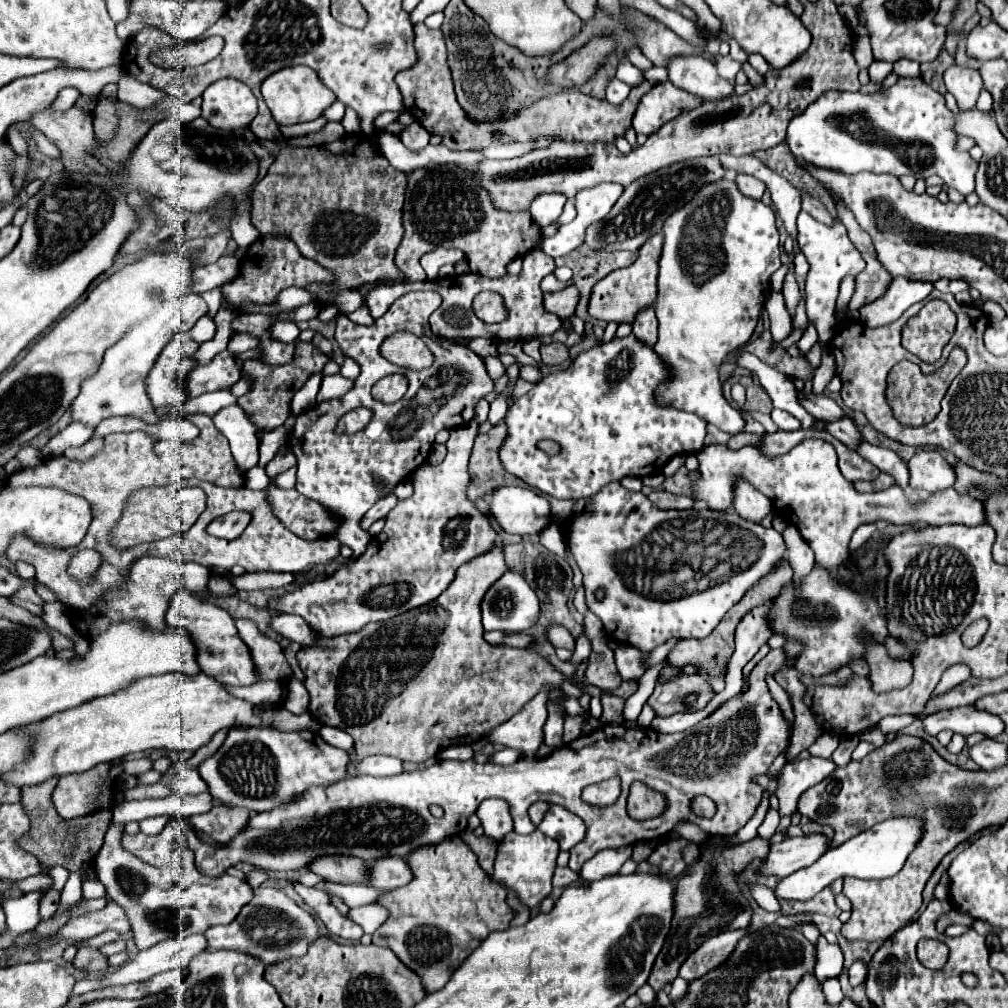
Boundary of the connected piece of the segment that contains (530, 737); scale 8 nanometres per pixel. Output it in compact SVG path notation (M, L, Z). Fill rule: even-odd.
M544 685L540 693L518 715L514 715L514 719L502 723L502 727L486 737L492 743L524 749L526 757L535 757L536 749L544 743L544 723L548 719L546 693L552 689L554 685Z

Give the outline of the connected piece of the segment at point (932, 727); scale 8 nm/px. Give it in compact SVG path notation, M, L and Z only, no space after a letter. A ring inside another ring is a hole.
M972 705L966 707L956 707L950 711L940 711L938 715L930 715L922 721L924 733L928 735L938 735L944 729L950 729L960 735L970 735L970 733L982 733L986 737L996 737L1002 733L1004 723L996 719L994 715L980 713Z

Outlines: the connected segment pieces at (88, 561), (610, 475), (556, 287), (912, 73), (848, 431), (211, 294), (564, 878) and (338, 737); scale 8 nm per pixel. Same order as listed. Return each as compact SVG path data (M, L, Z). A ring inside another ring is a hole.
M78 551L72 559L70 559L70 563L68 563L68 573L70 573L70 577L72 579L76 579L76 581L80 581L80 583L90 583L92 581L92 577L94 577L94 573L98 571L98 567L100 567L100 561L102 557L96 553L96 551Z
M634 335L612 339L610 343L582 351L568 369L546 371L546 379L536 383L526 395L518 397L512 409L508 409L508 437L500 449L502 465L506 471L546 495L576 501L596 495L604 485L620 481L622 477L646 477L658 473L676 455L698 453L704 447L706 423L702 423L698 415L654 405L654 387L664 379L664 375L666 367L662 367L662 359L654 355L652 347L642 347ZM542 439L560 443L562 451L554 457L546 455L536 447Z
M546 275L546 277L542 279L542 291L560 291L560 289L564 289L566 285L572 285L572 281L562 283L562 281L558 281L554 275Z
M898 59L893 64L893 71L898 77L902 77L902 75L906 75L906 77L922 77L920 75L920 65L916 61L912 61L912 59Z
M846 415L842 419L838 419L838 421L826 423L826 431L830 435L834 435L836 439L840 439L850 449L856 449L862 443L862 433L856 429L854 421L850 417L846 417Z
M222 285L210 290L210 291L199 294L200 297L202 297L202 299L208 305L208 308L209 308L208 314L211 319L214 319L214 317L216 316L216 314L221 306L222 294L220 291L220 287L222 287Z
M556 867L554 877L552 877L552 885L554 887L568 887L578 879L578 873L570 871L570 867Z
M320 727L318 733L320 733L320 737L322 737L326 743L330 743L330 745L334 745L334 747L340 747L340 749L344 749L344 751L350 751L352 745L354 745L354 741L350 739L350 735L346 735L346 733L340 731L340 729Z

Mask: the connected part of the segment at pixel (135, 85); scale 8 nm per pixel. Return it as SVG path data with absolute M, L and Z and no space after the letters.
M122 73L120 81L118 81L118 93L126 95L126 101L134 107L150 107L158 101L164 101L164 93L160 93L158 89L140 83L134 75L130 77L130 73Z

